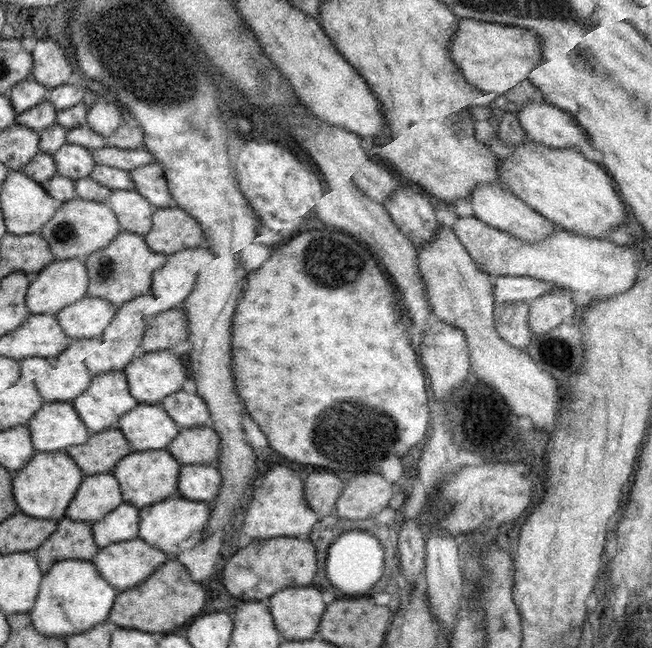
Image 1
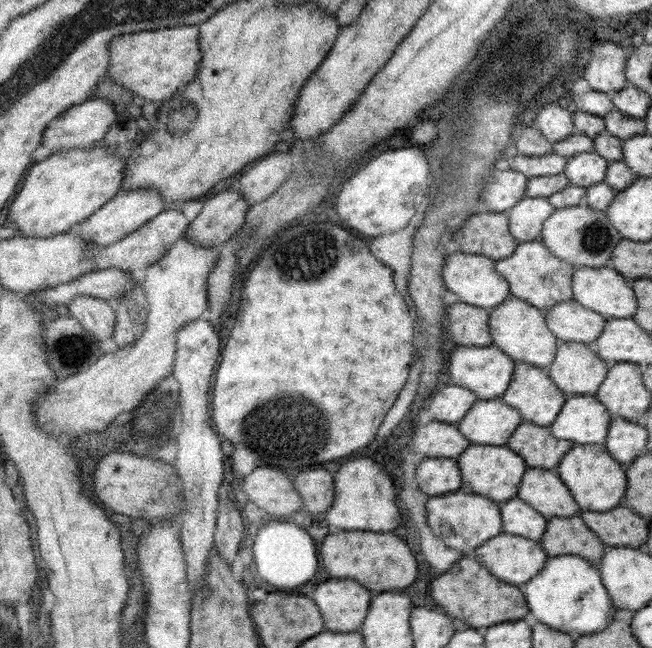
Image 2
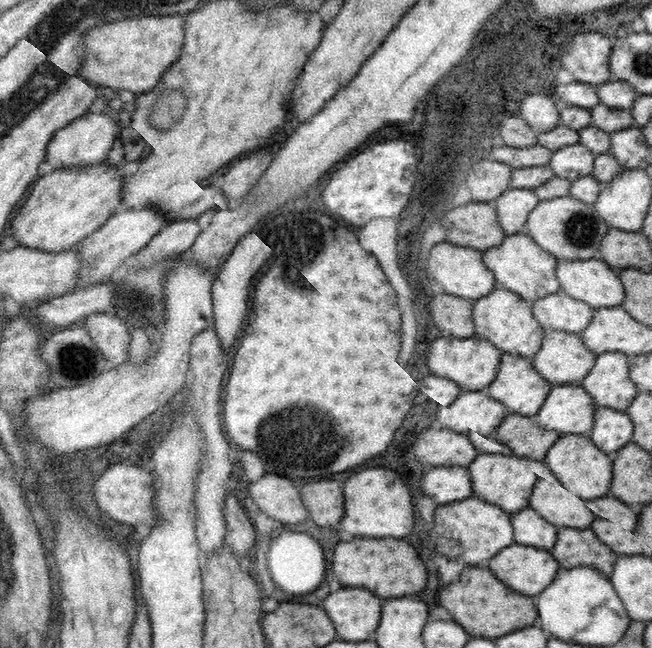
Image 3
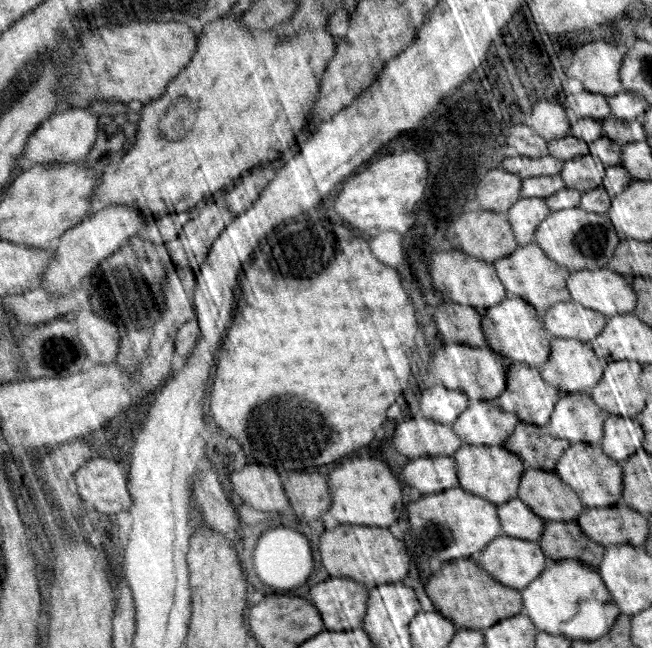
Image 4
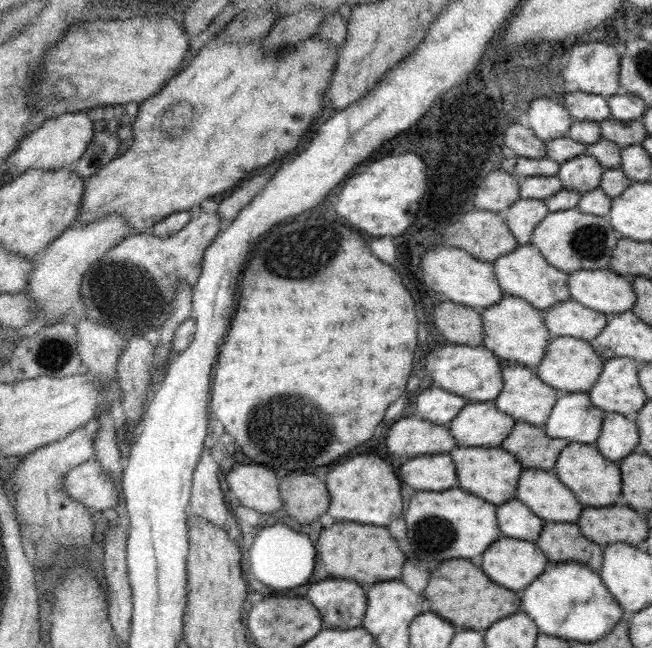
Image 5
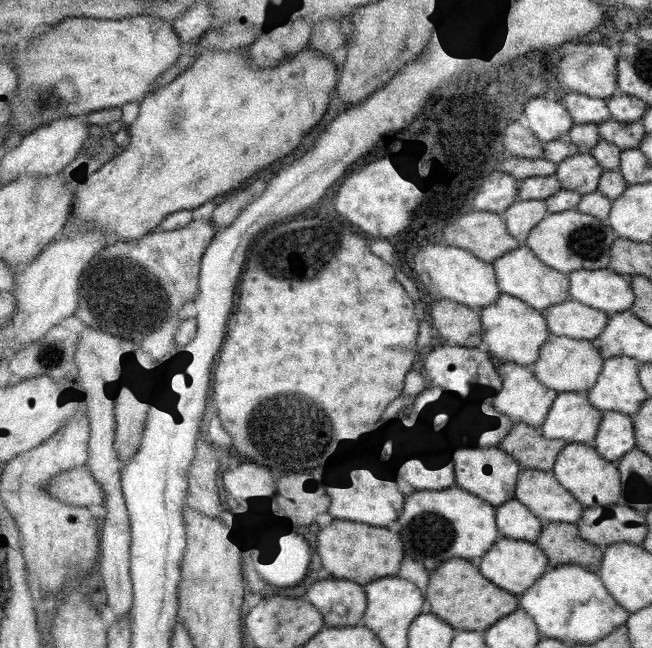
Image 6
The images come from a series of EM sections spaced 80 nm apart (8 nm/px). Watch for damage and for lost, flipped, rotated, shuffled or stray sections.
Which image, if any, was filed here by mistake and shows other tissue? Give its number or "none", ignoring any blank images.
none

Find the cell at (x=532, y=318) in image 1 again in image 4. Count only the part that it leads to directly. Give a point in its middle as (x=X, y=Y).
(x=100, y=340)

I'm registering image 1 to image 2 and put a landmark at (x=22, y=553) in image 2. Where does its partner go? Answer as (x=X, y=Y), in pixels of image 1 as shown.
(x=618, y=559)

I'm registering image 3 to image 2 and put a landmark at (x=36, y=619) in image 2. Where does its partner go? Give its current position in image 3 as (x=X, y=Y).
(x=48, y=628)

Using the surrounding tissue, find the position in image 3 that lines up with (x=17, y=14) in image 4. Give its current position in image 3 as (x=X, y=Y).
(x=5, y=5)

